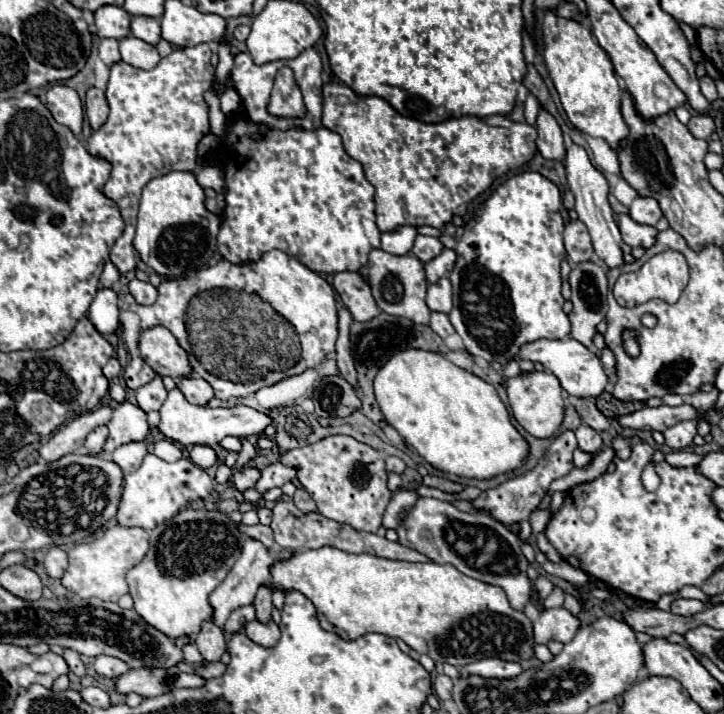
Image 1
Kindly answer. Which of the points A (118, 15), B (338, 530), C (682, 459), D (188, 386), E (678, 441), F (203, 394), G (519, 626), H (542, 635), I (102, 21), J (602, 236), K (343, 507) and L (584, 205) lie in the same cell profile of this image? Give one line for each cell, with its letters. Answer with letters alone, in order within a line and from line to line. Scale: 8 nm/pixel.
A I
B
C
D F
E
G
H
J L
K

